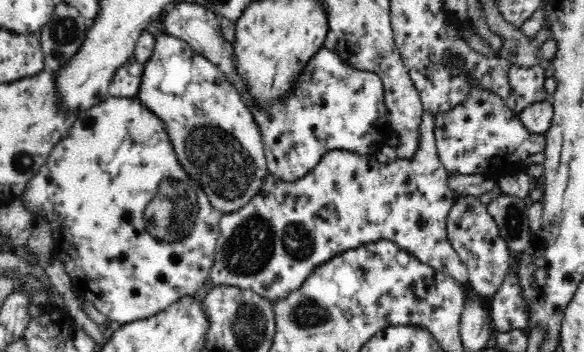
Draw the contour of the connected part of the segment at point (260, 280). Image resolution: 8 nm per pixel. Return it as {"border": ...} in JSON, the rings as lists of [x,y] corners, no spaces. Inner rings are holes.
{"border":[[[430,113],[423,115],[420,146],[414,158],[398,158],[396,161],[383,163],[372,155],[332,150],[318,162],[314,170],[310,170],[310,174],[298,178],[297,182],[284,183],[268,174],[260,195],[251,198],[240,210],[222,214],[216,254],[209,272],[210,280],[216,285],[250,289],[274,302],[298,290],[313,270],[335,256],[371,242],[386,240],[416,257],[422,264],[467,285],[467,266],[447,238],[447,216],[458,195],[448,186],[447,170],[437,155],[433,133],[434,118]]]}

